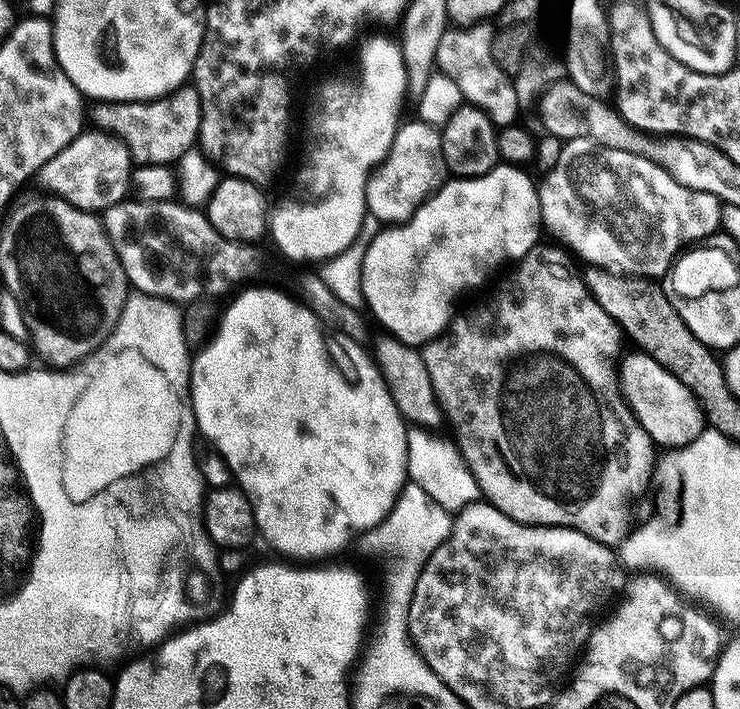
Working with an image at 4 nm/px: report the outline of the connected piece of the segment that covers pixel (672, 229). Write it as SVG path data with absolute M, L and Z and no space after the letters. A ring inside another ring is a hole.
M590 138L565 140L554 168L543 173L538 180L540 218L543 227L565 249L577 252L588 266L604 269L627 277L651 277L656 264L659 244L686 246L686 238L704 242L708 236L708 223L715 221L722 201L714 194L695 192L682 186L661 165L650 158L612 149Z

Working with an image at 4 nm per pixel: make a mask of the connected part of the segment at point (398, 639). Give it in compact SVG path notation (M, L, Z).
M411 482L405 483L400 497L392 508L391 514L376 528L370 528L359 537L358 545L368 556L377 556L384 563L384 617L362 655L366 658L366 676L370 684L378 678L382 684L404 684L408 682L408 668L404 668L404 652L417 656L420 651L412 643L408 632L408 615L410 602L414 598L414 586L420 577L424 564L434 554L452 529L450 512L427 496L421 486Z

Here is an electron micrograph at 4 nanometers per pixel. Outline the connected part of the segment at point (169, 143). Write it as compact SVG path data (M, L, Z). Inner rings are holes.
M181 86L155 99L110 100L92 106L91 123L93 120L99 131L123 143L137 165L175 165L200 134L200 100L191 86Z

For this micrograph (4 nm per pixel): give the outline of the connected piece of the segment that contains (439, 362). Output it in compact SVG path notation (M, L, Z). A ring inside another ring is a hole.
M541 243L539 246L530 249L528 253L518 261L515 267L513 267L516 269L514 269L513 272L477 306L477 308L468 308L461 316L460 313L453 315L452 323L448 325L446 331L441 335L432 337L427 344L423 345L422 355L426 362L426 374L430 374L432 393L435 394L436 400L440 403L440 411L443 419L446 421L446 424L448 422L449 426L452 427L452 436L456 439L456 442L454 441L455 451L461 459L464 460L464 464L467 468L467 475L474 478L474 482L477 483L479 488L479 495L483 497L487 503L492 504L498 510L502 510L502 514L506 514L510 518L514 518L523 524L546 524L550 528L573 528L603 544L620 546L634 528L634 522L632 522L632 503L634 503L647 488L650 488L650 485L653 483L653 469L656 467L658 448L657 445L653 443L650 434L640 425L635 413L629 408L628 401L624 399L624 393L618 375L618 364L616 359L612 361L616 356L616 351L620 348L620 338L622 340L622 331L619 324L617 324L616 320L602 308L598 301L596 301L588 285L585 284L585 277L581 275L580 272L578 274L574 269L567 268L567 266L564 265L568 260L569 253L565 251L563 247L553 246L551 243L548 243L549 245L543 244L544 243Z

